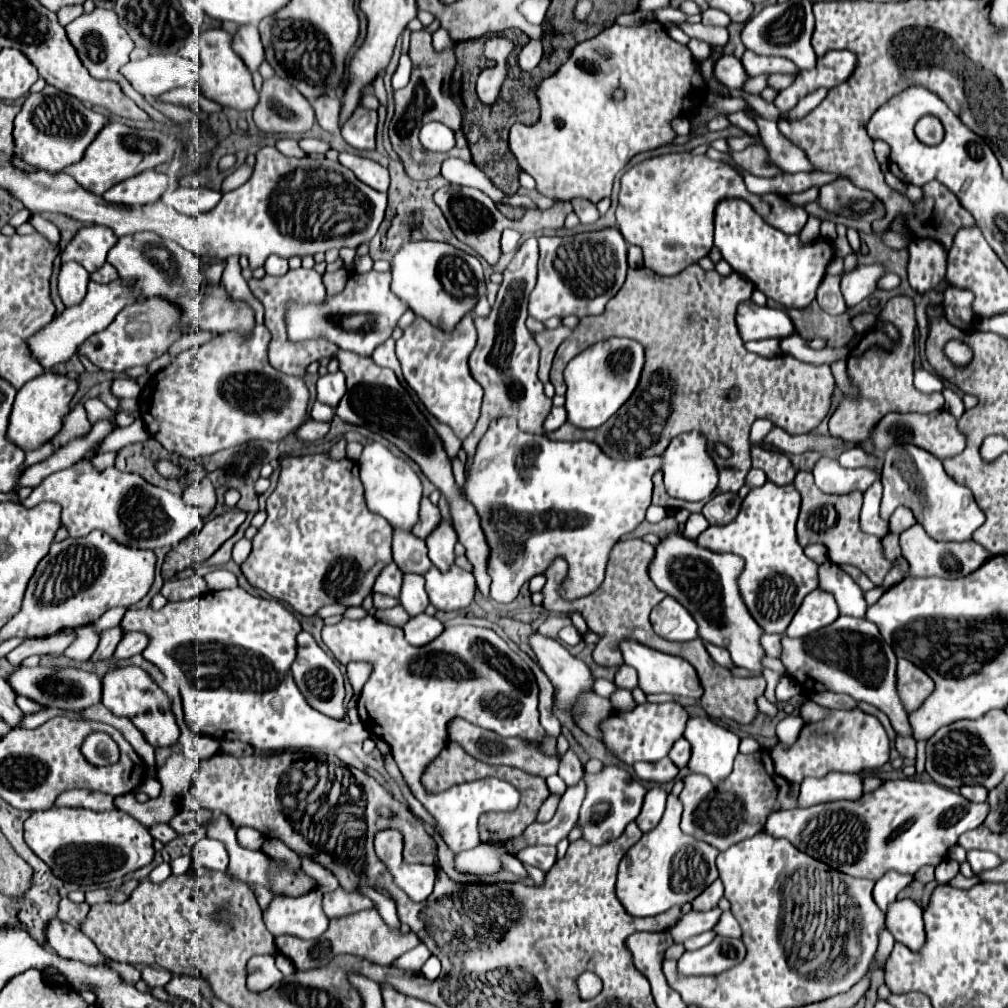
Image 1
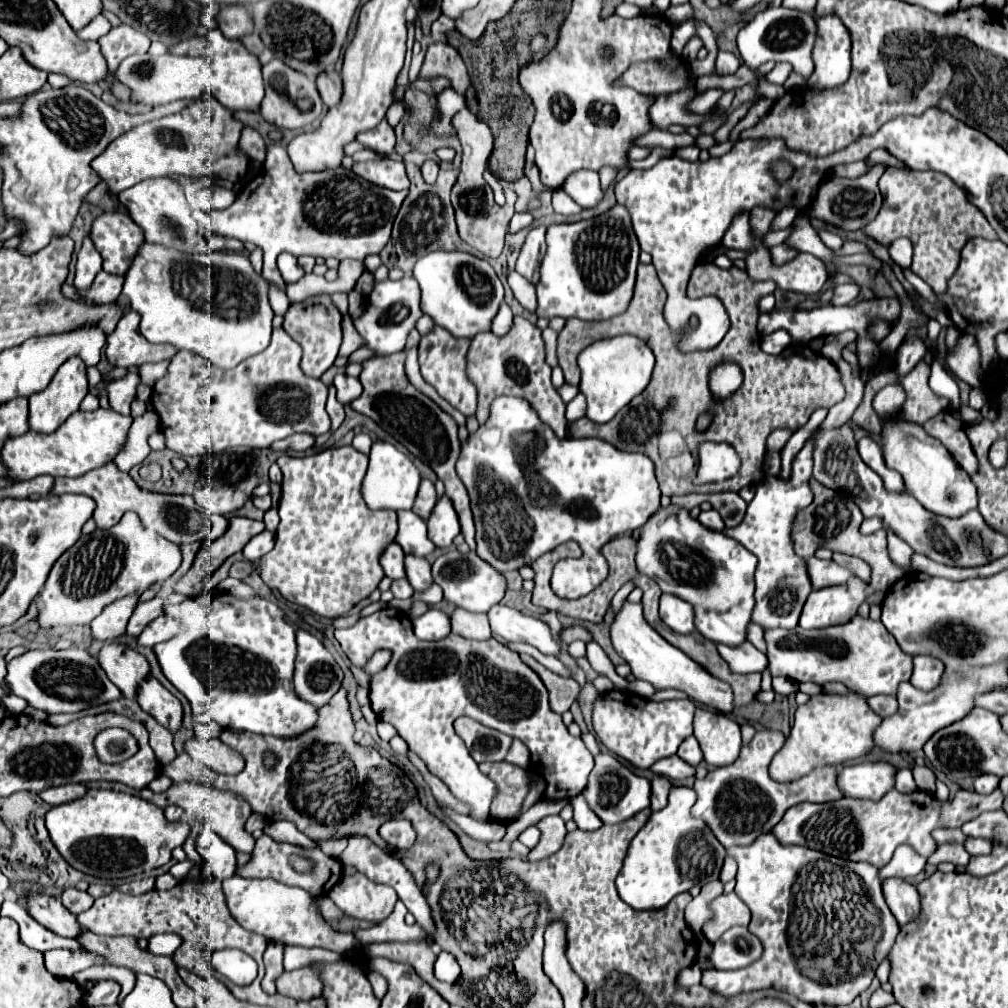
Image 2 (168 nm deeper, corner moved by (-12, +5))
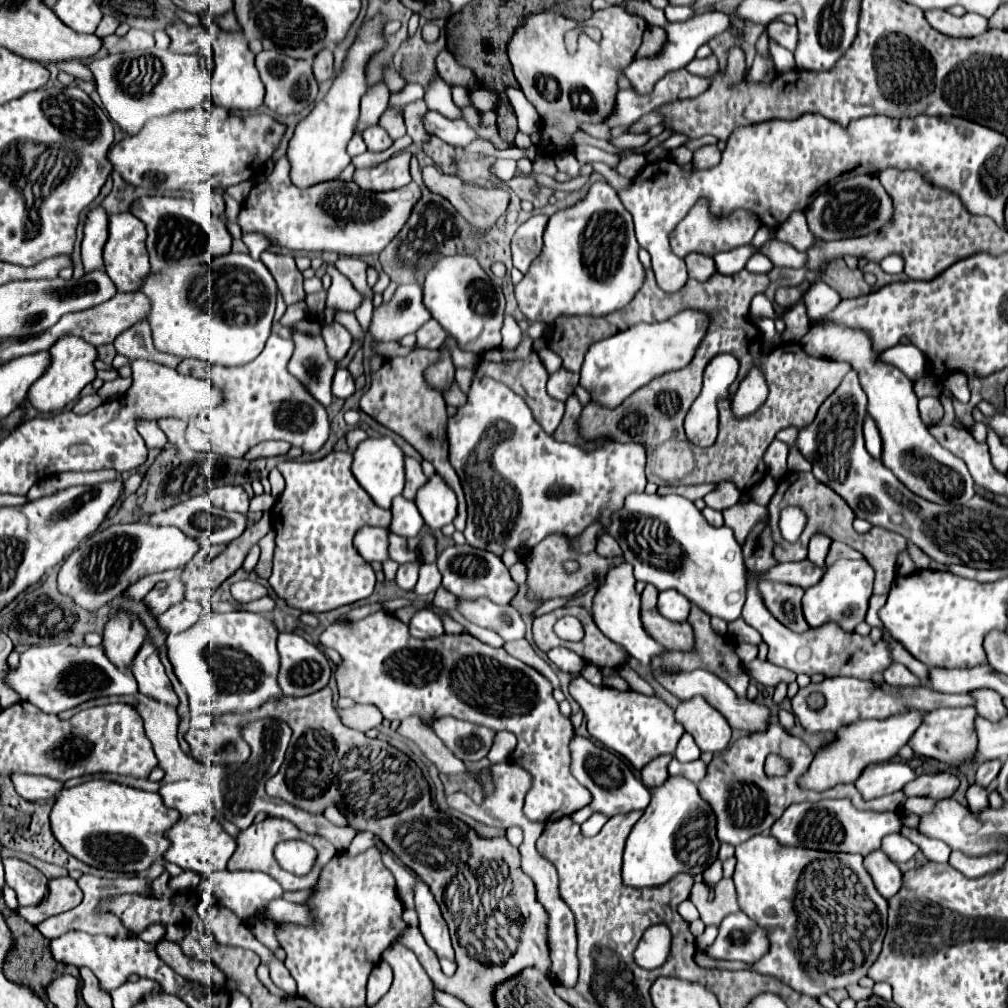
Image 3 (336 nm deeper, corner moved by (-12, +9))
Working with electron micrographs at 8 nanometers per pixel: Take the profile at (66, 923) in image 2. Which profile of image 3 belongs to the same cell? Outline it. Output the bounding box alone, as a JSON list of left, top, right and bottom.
[3,858,47,906]

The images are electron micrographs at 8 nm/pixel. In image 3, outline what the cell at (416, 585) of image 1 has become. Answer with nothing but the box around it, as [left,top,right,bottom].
[389,532,419,564]

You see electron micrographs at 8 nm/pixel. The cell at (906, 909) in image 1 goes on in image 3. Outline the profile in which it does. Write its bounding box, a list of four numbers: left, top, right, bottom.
[863,850,901,898]

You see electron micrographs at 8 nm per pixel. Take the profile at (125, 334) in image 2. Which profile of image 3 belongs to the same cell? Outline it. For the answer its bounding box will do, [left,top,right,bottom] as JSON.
[115,322,181,368]

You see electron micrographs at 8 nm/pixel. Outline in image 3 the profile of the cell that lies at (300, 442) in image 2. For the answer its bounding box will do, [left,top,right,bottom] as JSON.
[243,442,289,460]

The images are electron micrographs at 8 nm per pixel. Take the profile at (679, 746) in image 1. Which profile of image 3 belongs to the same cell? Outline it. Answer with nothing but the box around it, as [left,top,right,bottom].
[675,732,701,762]

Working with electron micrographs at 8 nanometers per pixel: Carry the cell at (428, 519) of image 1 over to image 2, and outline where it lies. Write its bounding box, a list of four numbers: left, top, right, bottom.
[413,480,437,520]

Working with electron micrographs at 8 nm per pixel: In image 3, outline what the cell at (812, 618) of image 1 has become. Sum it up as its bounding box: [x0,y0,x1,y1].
[803,560,875,632]

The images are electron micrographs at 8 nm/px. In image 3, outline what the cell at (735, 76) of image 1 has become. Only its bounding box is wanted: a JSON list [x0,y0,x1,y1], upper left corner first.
[685,54,719,78]

